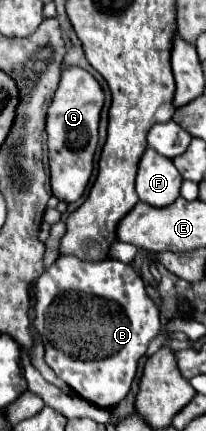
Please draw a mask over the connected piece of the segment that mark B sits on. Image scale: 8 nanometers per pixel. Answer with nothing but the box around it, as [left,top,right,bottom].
[34,255,160,409]

